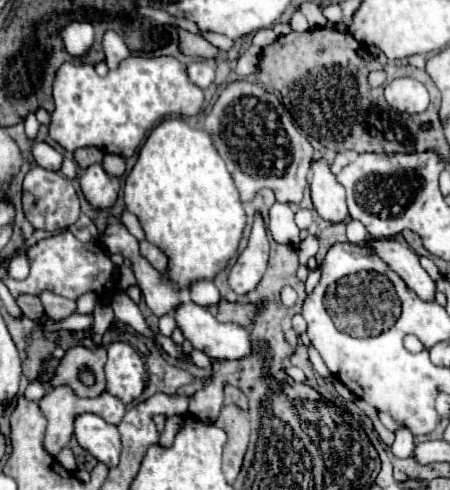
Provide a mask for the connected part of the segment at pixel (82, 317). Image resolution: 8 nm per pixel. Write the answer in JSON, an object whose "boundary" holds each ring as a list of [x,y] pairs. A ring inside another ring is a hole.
{"boundary":[[[77,312],[61,322],[45,322],[45,328],[49,328],[49,330],[61,330],[61,328],[87,330],[91,326],[93,326],[93,314],[77,314]]]}

